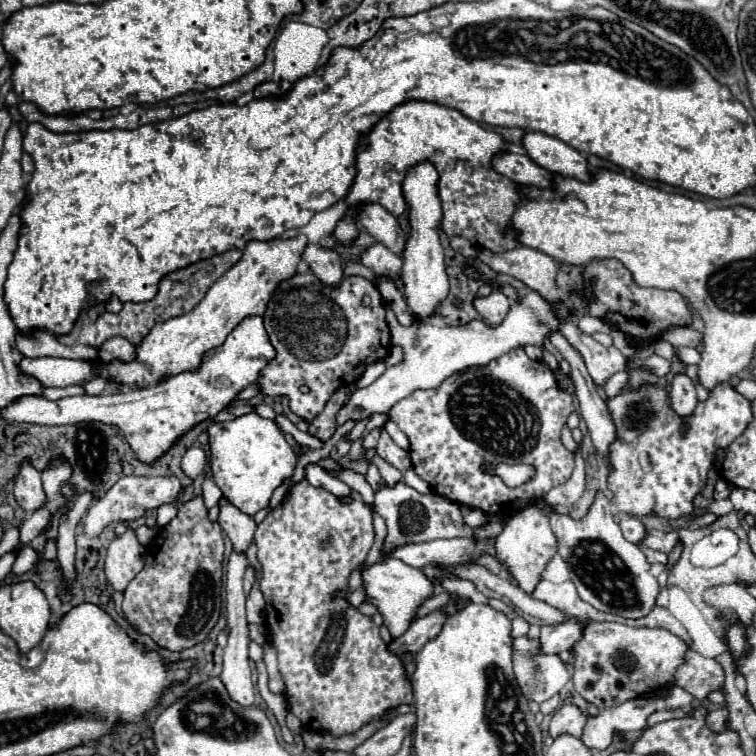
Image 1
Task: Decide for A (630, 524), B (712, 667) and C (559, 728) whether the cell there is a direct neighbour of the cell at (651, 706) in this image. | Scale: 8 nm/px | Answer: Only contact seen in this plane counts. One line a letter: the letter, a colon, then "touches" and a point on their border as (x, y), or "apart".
A: apart
B: touches (686, 691)
C: touches (583, 728)

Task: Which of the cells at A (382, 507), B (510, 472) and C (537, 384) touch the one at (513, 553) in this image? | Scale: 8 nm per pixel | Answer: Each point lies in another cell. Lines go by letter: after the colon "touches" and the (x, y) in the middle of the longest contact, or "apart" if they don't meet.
A: touches (503, 529)
B: apart
C: touches (521, 508)

